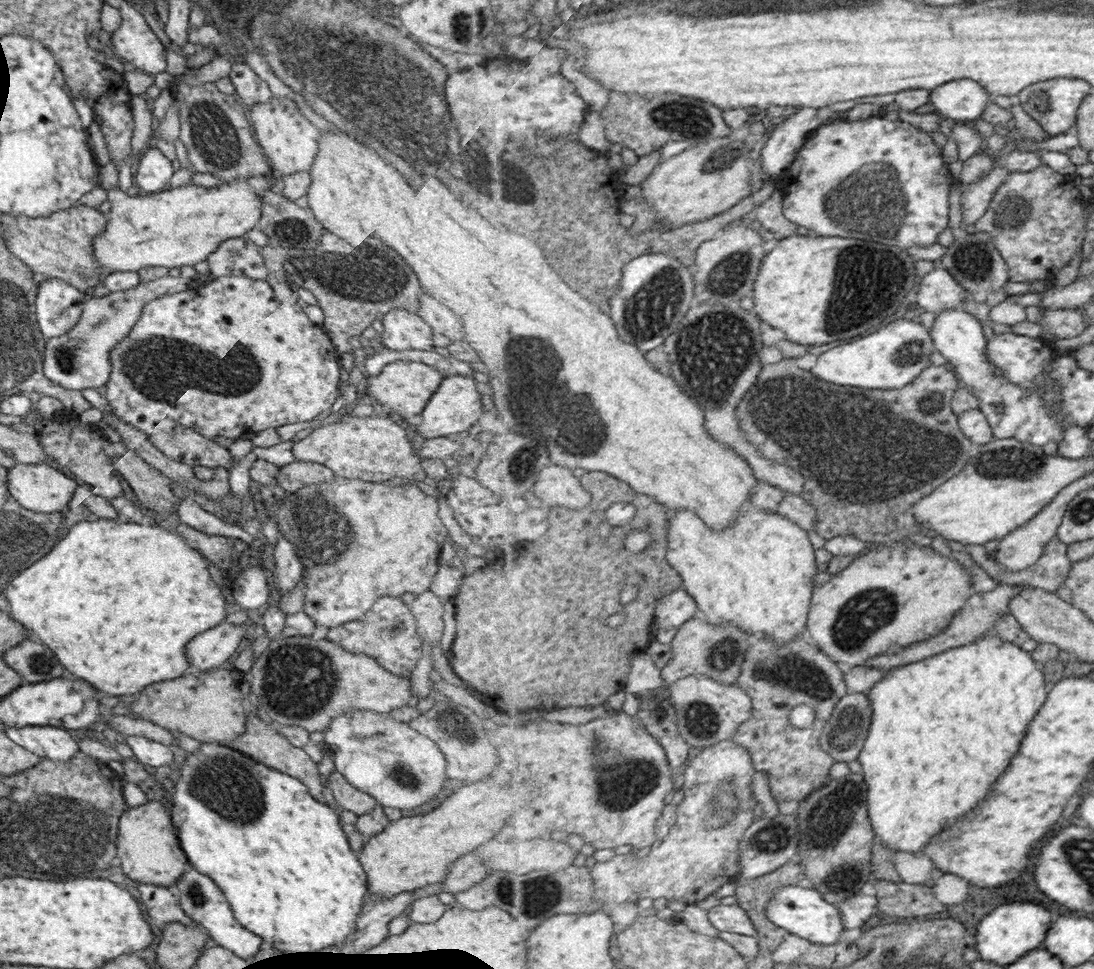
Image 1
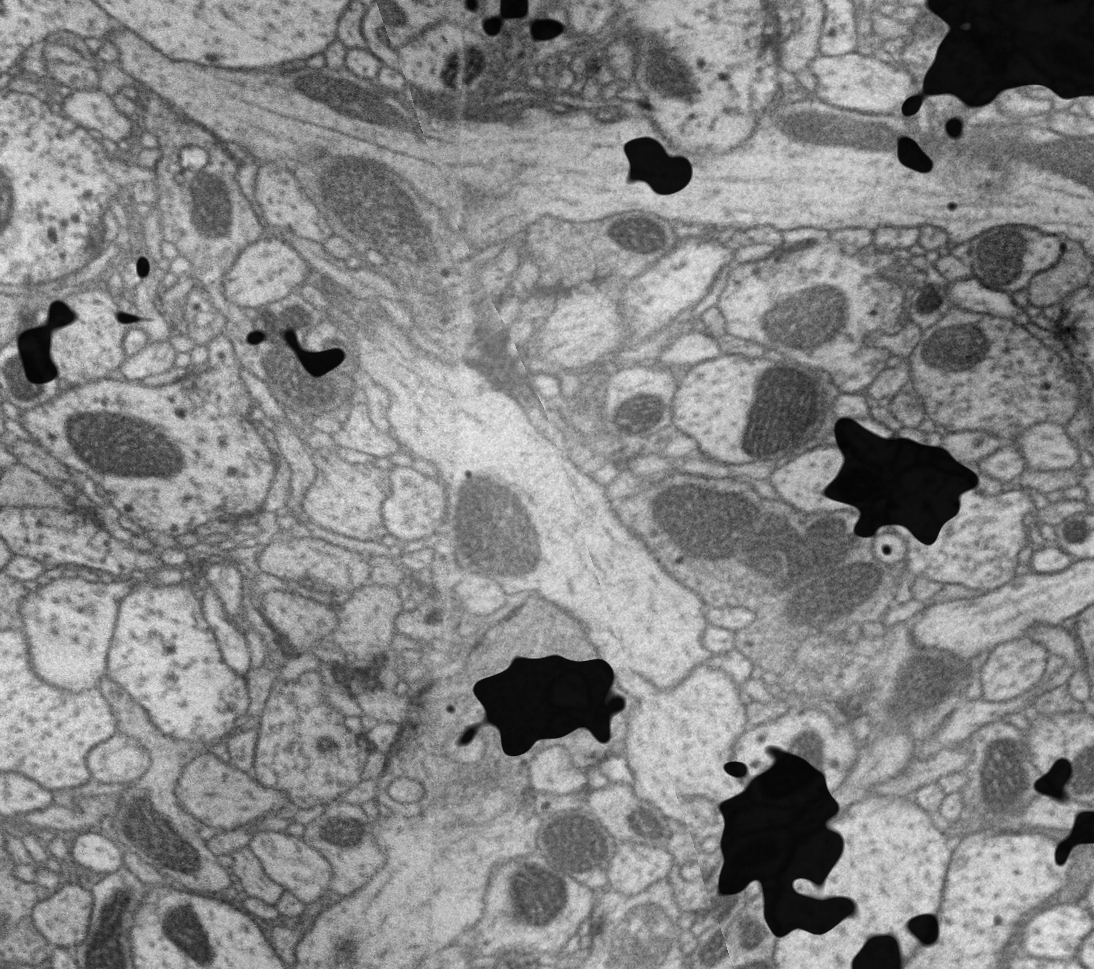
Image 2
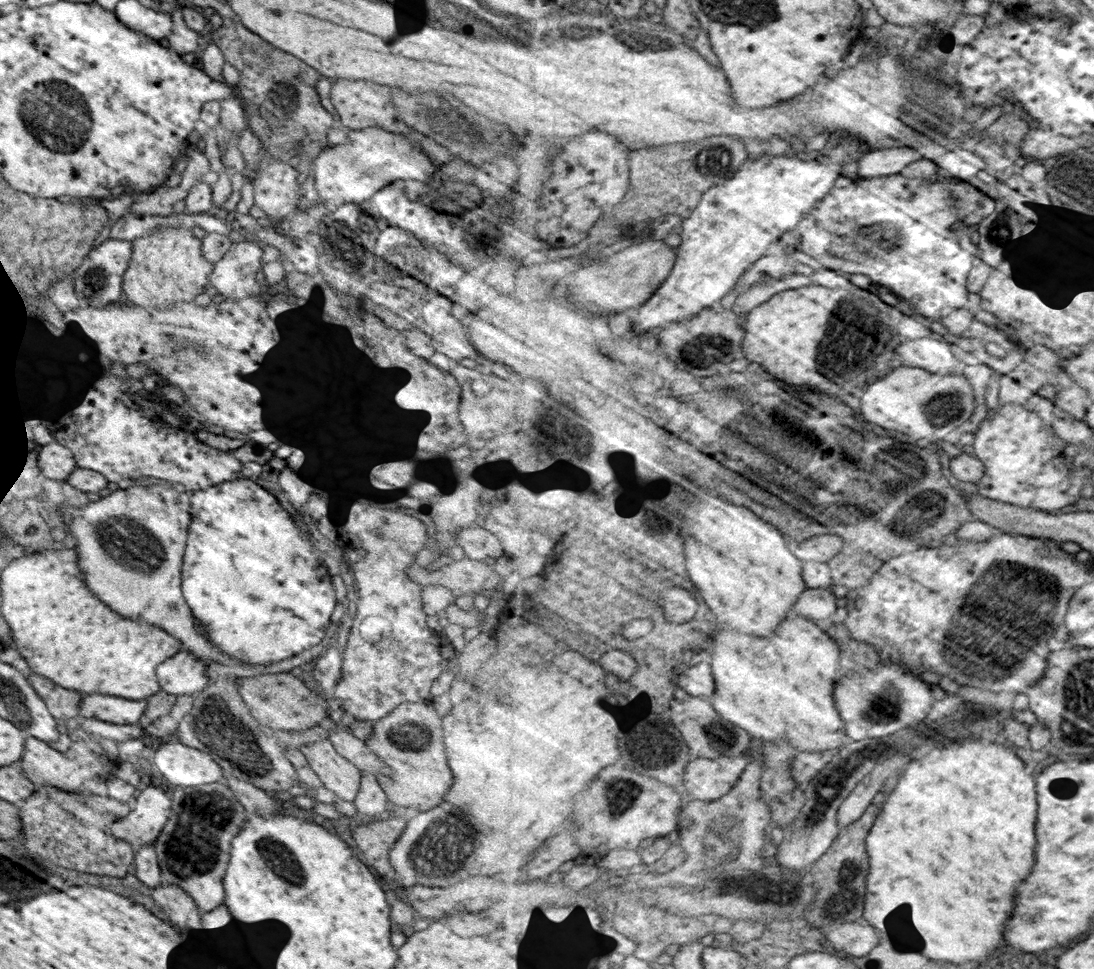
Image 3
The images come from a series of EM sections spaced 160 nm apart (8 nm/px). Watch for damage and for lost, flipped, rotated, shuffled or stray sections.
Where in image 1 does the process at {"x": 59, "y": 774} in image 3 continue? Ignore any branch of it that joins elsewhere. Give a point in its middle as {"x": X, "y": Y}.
{"x": 7, "y": 758}

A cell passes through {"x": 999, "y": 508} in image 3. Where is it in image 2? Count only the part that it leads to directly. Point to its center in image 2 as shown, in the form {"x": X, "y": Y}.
{"x": 1057, "y": 641}

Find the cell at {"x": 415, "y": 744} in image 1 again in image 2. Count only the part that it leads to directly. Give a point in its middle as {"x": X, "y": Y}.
{"x": 301, "y": 869}

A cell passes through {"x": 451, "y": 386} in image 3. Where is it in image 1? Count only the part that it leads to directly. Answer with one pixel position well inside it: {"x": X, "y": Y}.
{"x": 403, "y": 388}

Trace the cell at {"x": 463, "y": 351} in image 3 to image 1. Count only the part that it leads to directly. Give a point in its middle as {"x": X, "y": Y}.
{"x": 401, "y": 330}

